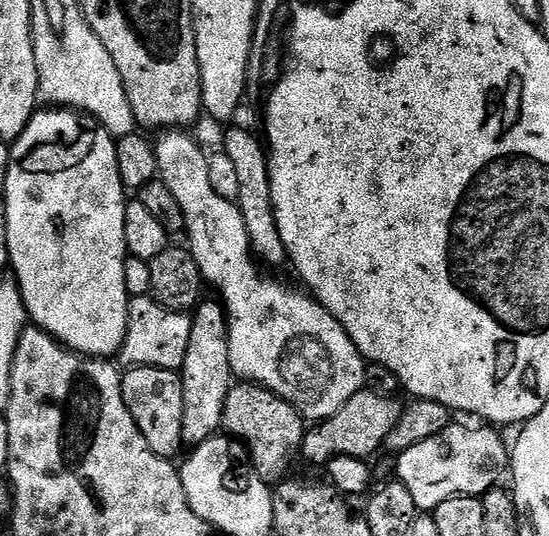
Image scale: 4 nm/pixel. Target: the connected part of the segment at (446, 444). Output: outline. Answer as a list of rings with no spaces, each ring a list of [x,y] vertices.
[[[457,422],[450,423],[435,438],[419,442],[396,457],[396,479],[415,498],[415,506],[422,513],[432,513],[433,509],[447,502],[452,496],[484,497],[485,493],[498,487],[501,475],[506,475],[511,464],[511,452],[501,441],[500,431],[489,426],[464,428]]]

